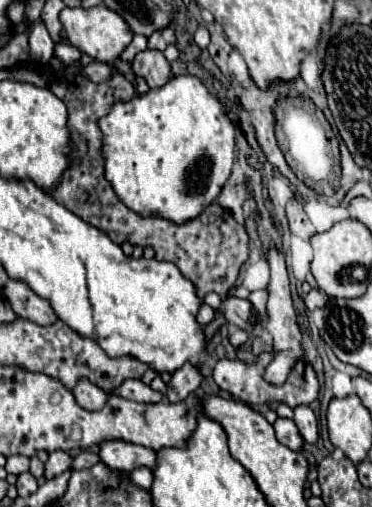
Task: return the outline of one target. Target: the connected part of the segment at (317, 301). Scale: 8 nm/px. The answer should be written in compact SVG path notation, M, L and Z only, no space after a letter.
M311 289L311 293L305 297L305 307L307 307L309 311L315 311L315 309L319 309L319 307L325 307L327 301L329 301L329 297L327 297L323 291Z

